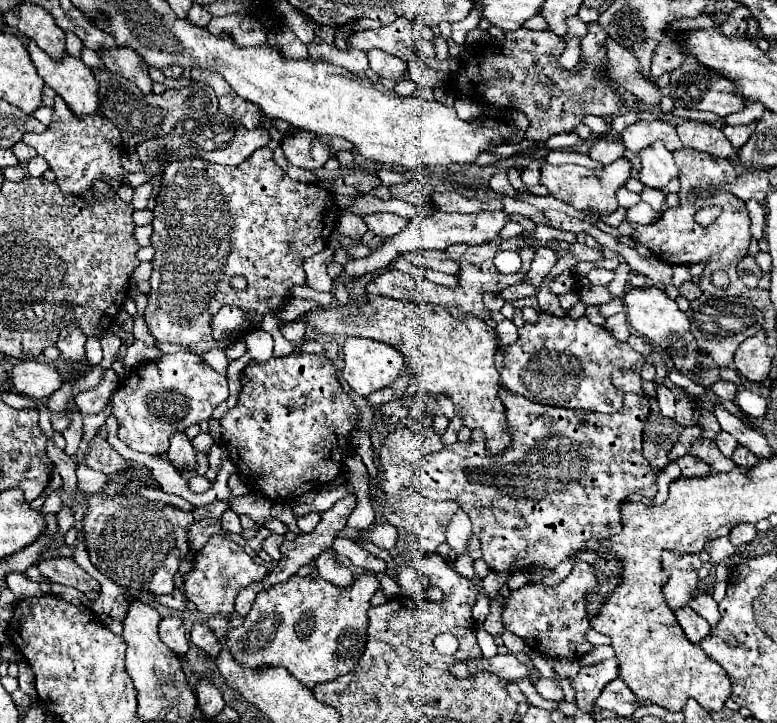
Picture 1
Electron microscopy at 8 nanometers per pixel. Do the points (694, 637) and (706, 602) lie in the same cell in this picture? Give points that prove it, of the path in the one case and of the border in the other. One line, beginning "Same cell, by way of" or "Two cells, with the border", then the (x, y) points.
Two cells, with the border (689, 605), (711, 627)

